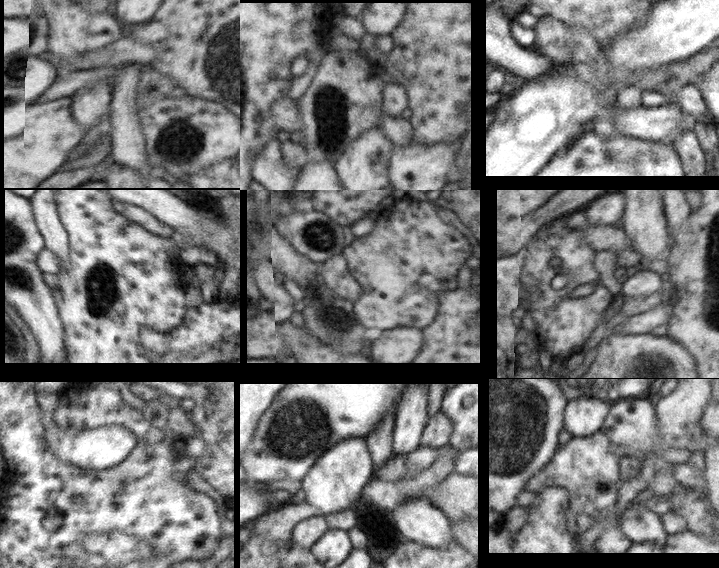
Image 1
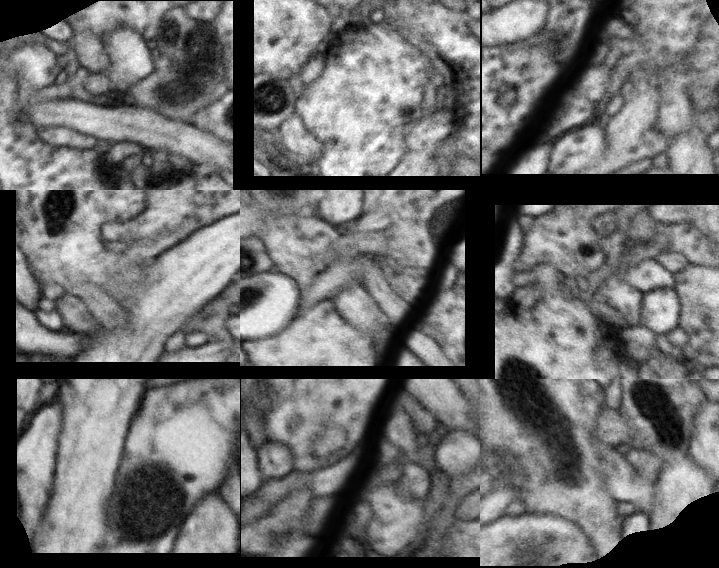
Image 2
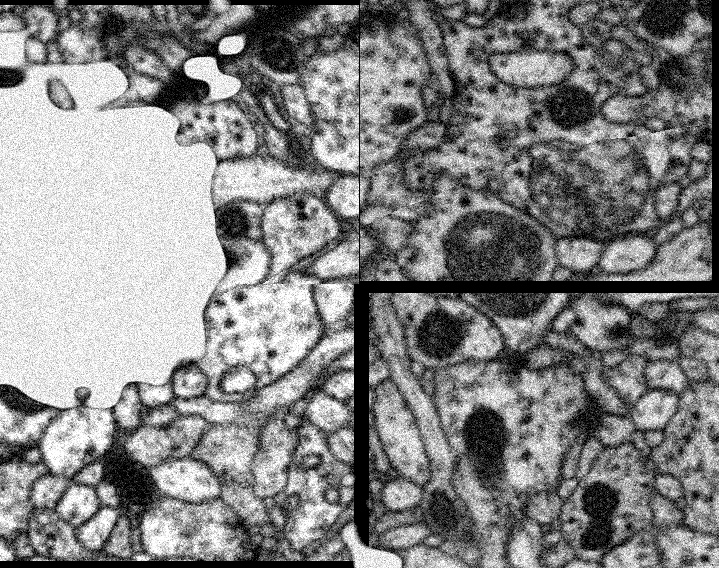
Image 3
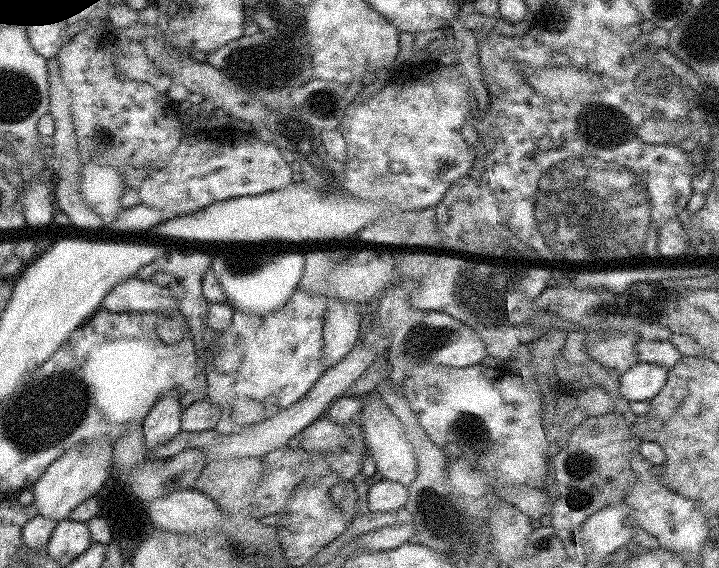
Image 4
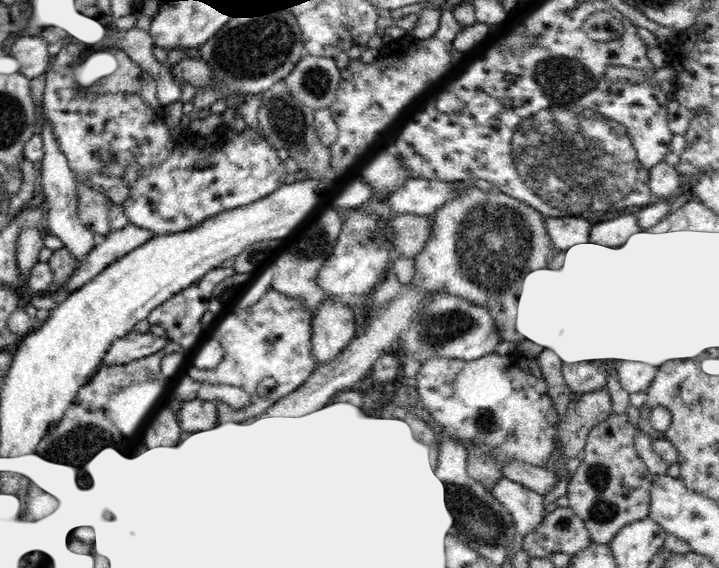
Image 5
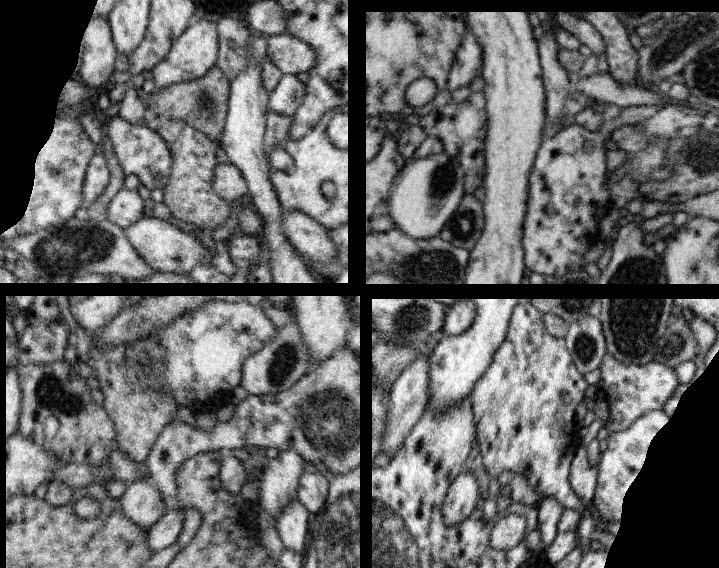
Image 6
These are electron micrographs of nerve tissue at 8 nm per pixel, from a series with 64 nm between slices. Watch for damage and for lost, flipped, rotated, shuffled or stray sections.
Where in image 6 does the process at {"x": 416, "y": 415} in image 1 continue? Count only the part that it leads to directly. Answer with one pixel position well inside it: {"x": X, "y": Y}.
{"x": 292, "y": 56}

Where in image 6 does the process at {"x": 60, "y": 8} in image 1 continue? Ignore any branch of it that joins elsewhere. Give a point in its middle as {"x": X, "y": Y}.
{"x": 432, "y": 266}

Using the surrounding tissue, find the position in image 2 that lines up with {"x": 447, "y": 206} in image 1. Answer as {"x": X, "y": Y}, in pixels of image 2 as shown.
{"x": 396, "y": 23}

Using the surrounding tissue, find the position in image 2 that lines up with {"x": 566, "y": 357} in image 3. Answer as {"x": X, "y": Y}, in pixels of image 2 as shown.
{"x": 552, "y": 288}

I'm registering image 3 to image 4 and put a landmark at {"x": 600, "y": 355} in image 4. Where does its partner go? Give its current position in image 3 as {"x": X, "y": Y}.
{"x": 614, "y": 381}

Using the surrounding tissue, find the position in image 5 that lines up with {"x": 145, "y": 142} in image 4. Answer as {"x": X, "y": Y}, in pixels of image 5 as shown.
{"x": 136, "y": 158}

